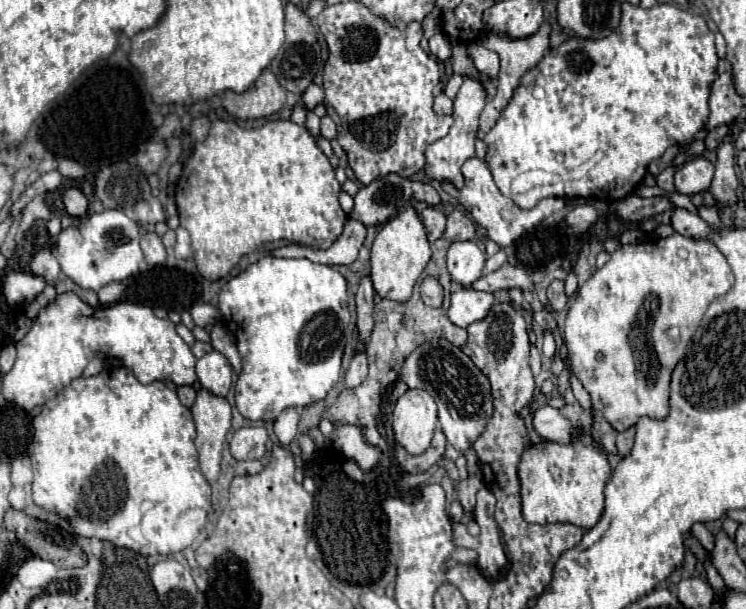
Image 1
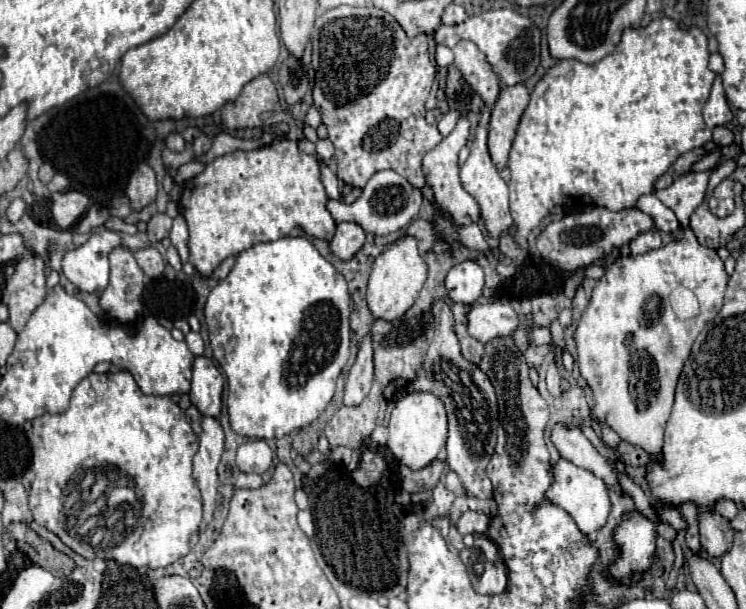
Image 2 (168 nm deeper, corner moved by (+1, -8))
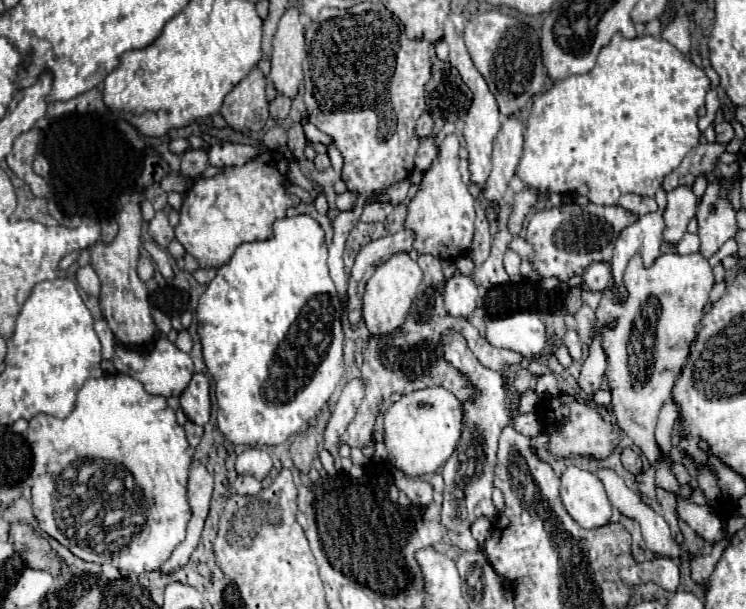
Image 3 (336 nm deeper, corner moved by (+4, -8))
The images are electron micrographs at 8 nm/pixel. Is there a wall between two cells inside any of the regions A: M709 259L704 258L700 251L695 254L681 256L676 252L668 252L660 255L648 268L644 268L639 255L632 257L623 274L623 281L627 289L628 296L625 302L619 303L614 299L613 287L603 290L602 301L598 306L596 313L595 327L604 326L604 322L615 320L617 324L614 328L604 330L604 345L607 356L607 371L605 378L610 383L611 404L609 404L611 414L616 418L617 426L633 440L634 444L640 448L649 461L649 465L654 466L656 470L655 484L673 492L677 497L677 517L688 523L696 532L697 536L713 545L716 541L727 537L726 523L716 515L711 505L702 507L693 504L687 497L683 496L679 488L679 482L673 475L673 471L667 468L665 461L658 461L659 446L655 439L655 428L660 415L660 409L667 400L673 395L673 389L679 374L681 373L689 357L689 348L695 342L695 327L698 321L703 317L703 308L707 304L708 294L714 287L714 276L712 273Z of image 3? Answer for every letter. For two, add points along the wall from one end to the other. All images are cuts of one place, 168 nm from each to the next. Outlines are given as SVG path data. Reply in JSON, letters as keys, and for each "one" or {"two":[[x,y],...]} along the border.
{"A":"one"}

